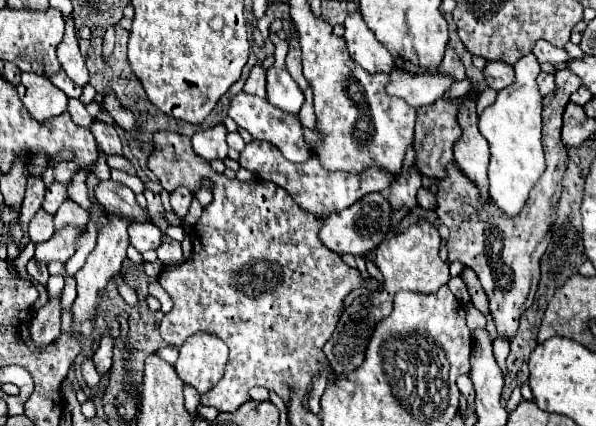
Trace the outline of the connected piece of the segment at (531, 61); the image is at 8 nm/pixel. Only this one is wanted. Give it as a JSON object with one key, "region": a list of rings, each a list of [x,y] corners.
{"region":[[[534,54],[522,56],[514,64],[516,80],[512,86],[506,86],[498,92],[492,106],[488,106],[480,118],[478,128],[480,134],[490,144],[490,164],[488,164],[488,180],[490,180],[490,198],[506,212],[518,214],[524,206],[530,188],[544,172],[544,150],[540,142],[540,112],[542,112],[542,94],[536,84],[536,76],[540,74],[540,63]]]}

